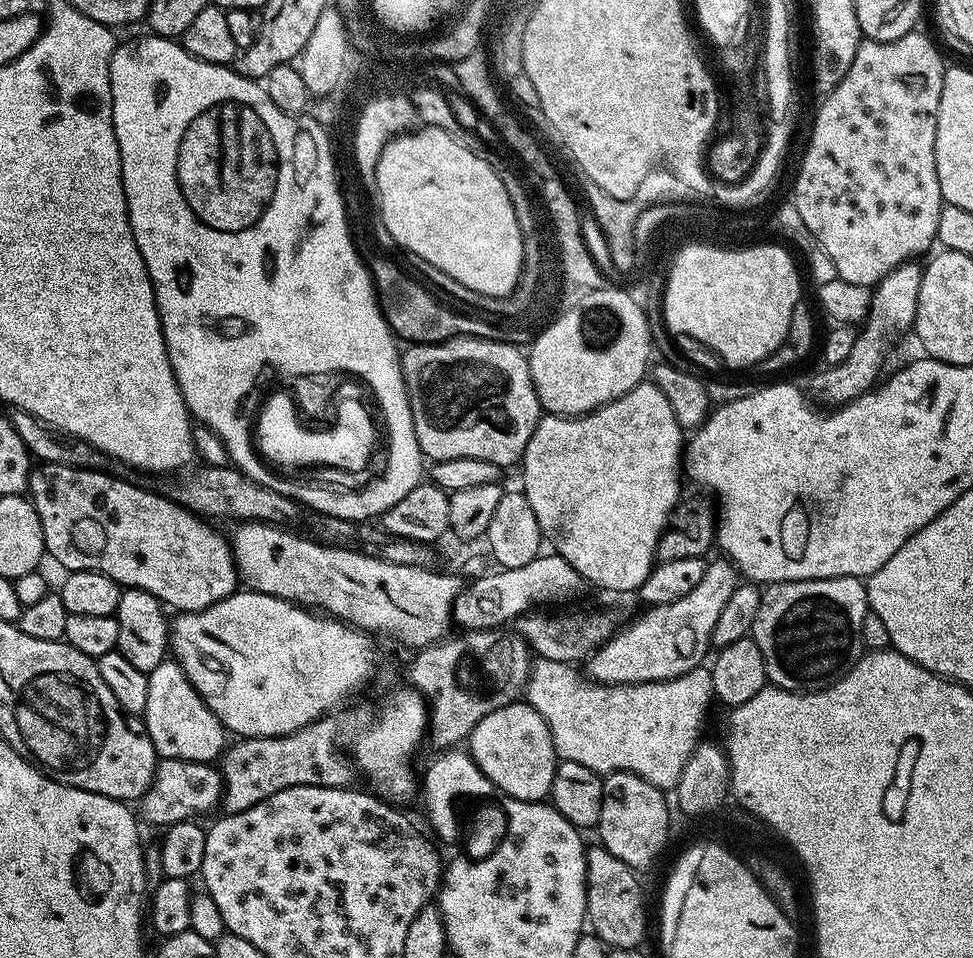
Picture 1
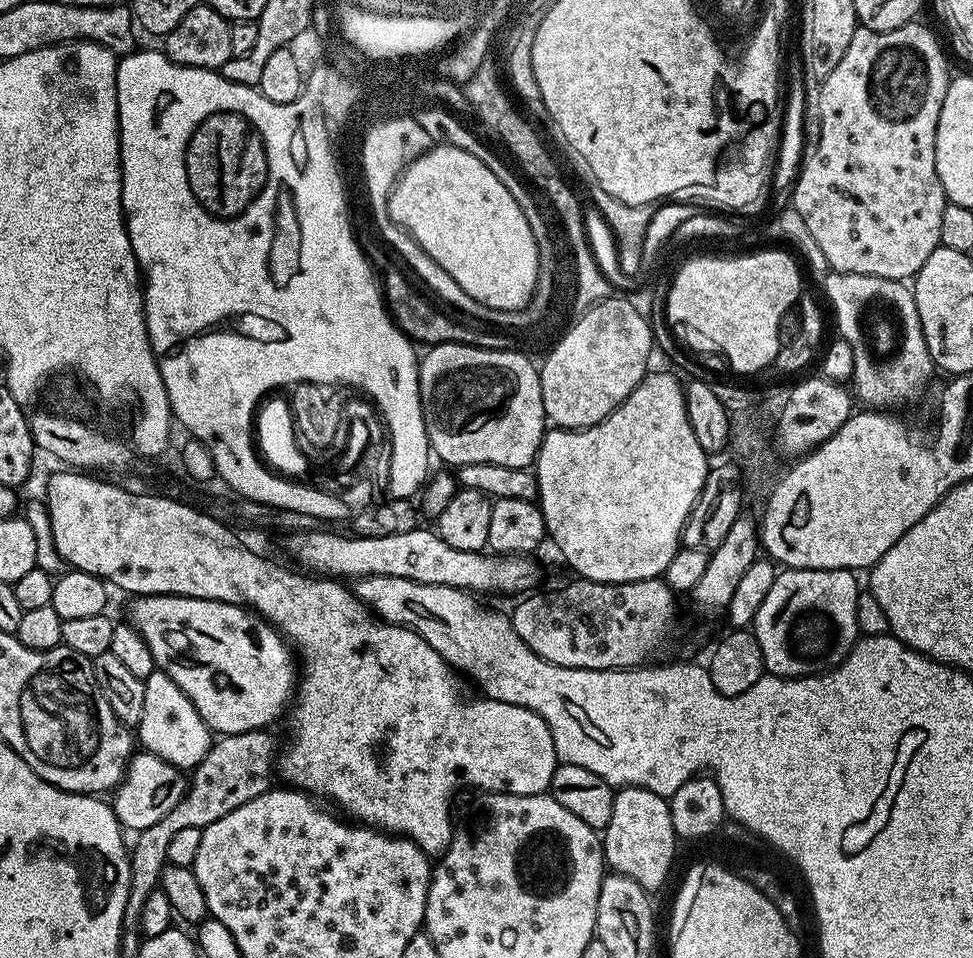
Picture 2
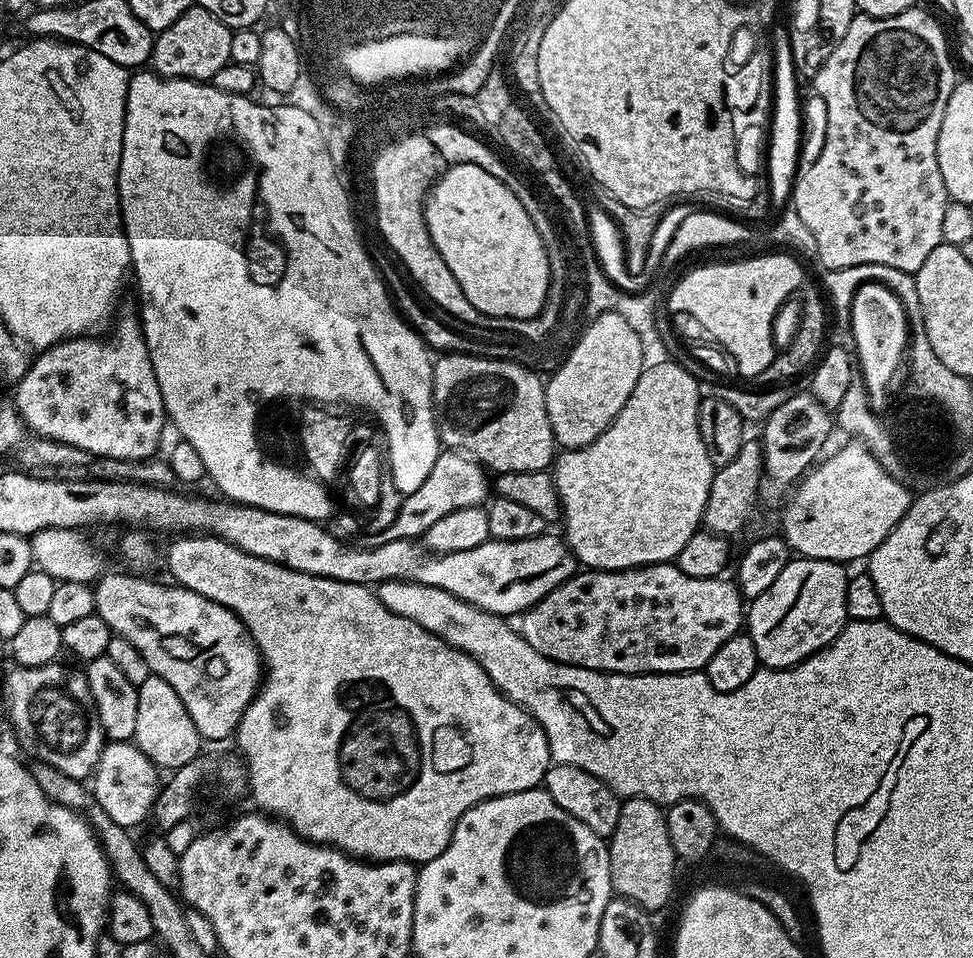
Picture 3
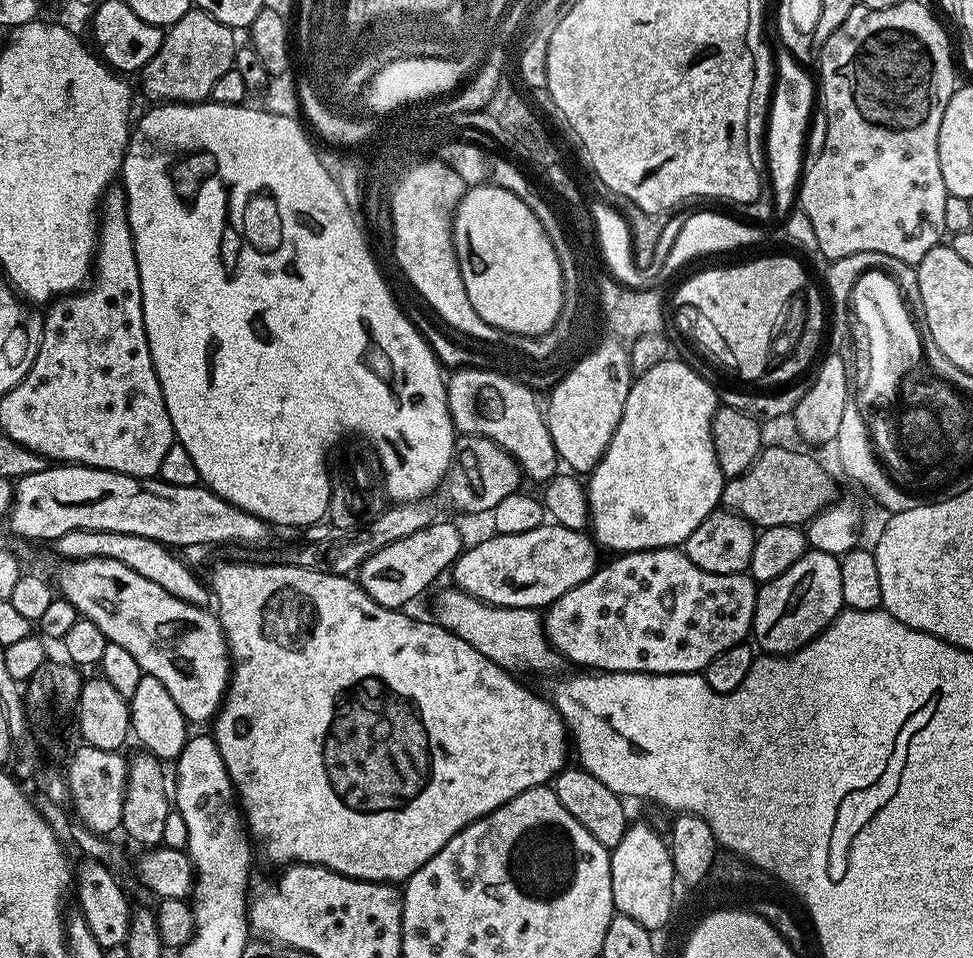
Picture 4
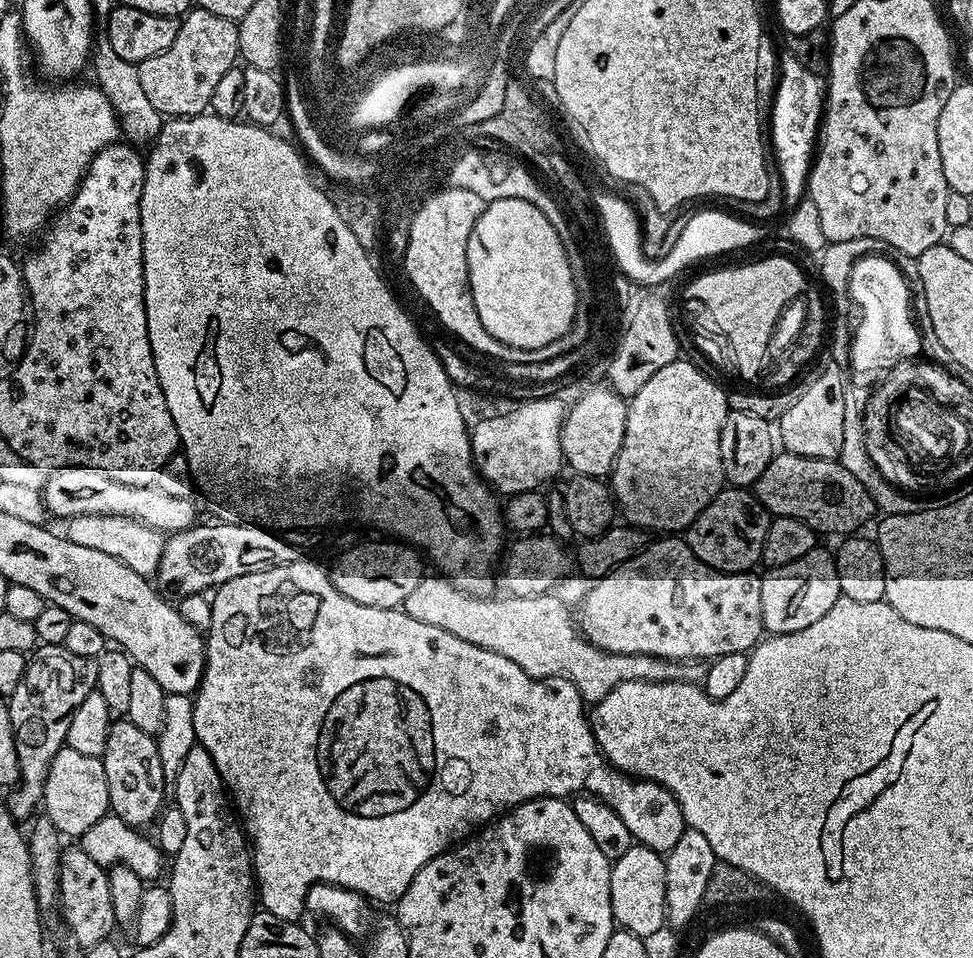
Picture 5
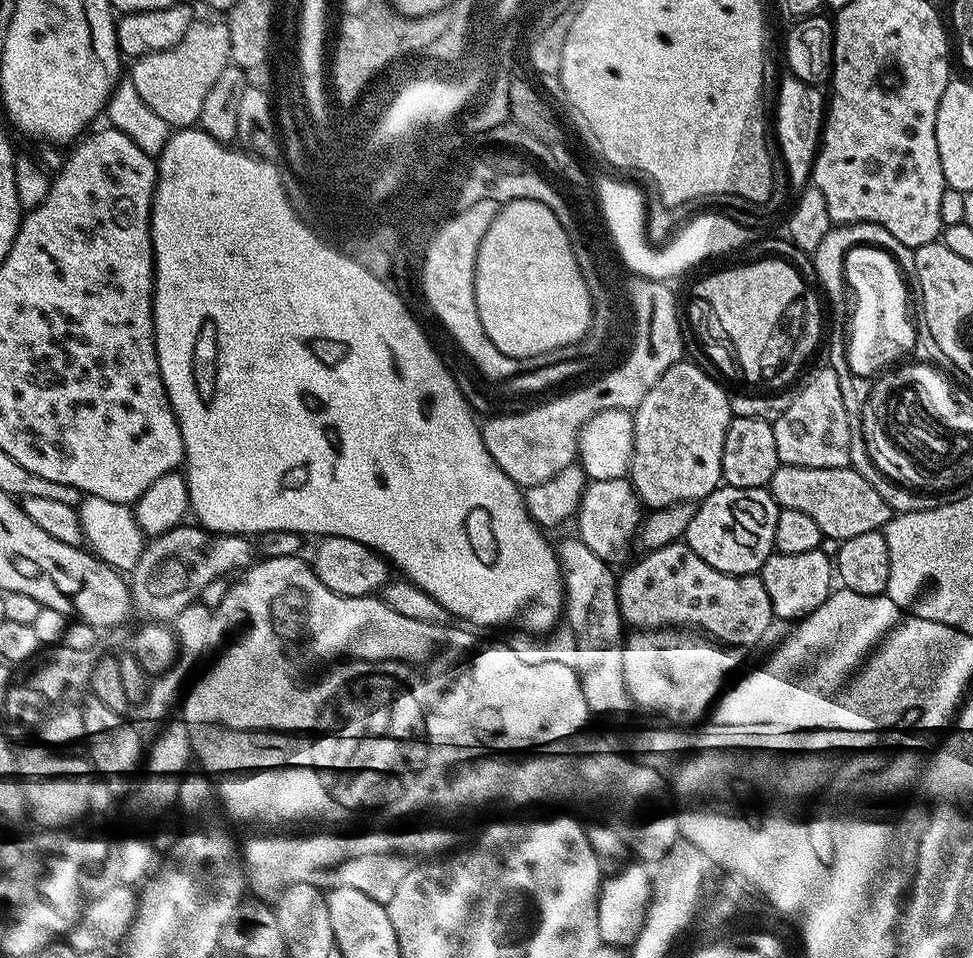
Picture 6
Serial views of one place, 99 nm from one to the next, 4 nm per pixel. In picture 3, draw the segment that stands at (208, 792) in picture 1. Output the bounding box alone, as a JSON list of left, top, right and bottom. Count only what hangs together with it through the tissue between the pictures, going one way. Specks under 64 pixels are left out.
[90,742,162,830]

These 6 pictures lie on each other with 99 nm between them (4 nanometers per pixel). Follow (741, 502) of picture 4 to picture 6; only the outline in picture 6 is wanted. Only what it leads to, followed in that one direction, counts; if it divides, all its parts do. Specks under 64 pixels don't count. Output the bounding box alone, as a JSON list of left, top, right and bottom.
[770,464,894,541]

